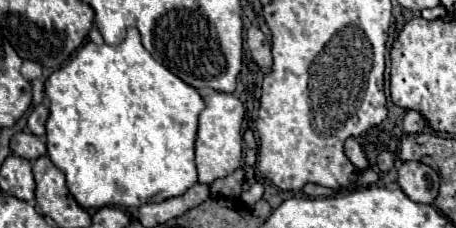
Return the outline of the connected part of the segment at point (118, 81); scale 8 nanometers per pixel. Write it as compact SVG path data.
M135 27L127 29L127 37L121 45L95 45L93 41L85 43L77 55L69 61L69 65L61 67L59 71L53 71L51 77L45 81L45 95L49 101L49 119L47 119L47 153L51 161L65 173L69 193L75 197L75 201L83 209L99 209L109 205L121 205L121 207L141 207L145 203L161 203L171 197L183 195L189 187L197 183L197 165L195 165L195 137L199 127L199 115L205 107L203 97L199 91L187 83L183 83L177 75L173 75L169 69L165 69L161 63L157 63L151 53L141 45L141 35Z

